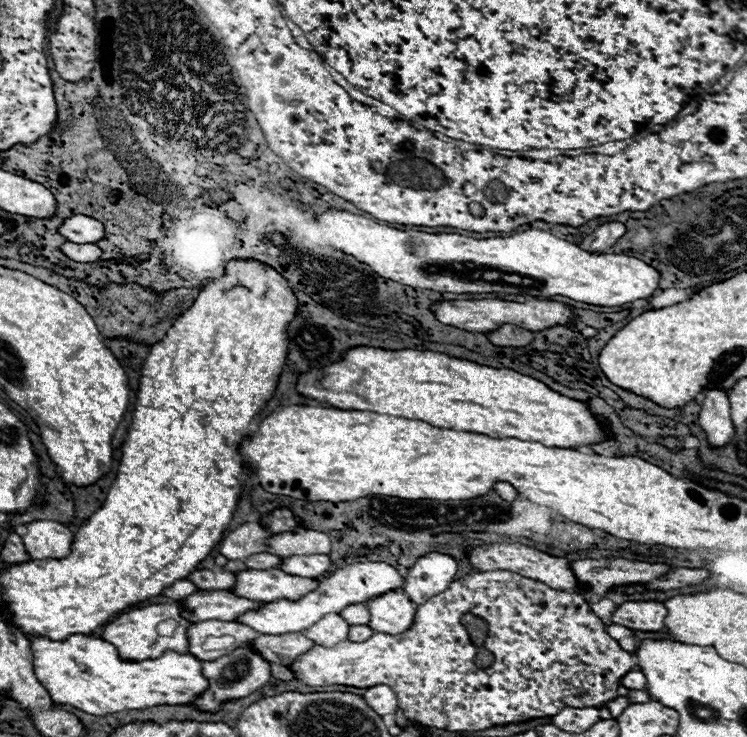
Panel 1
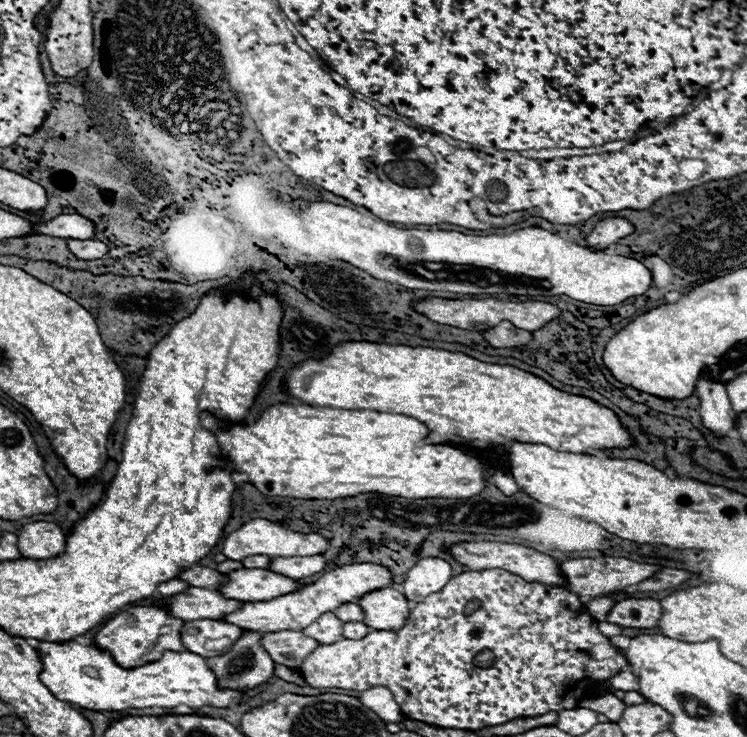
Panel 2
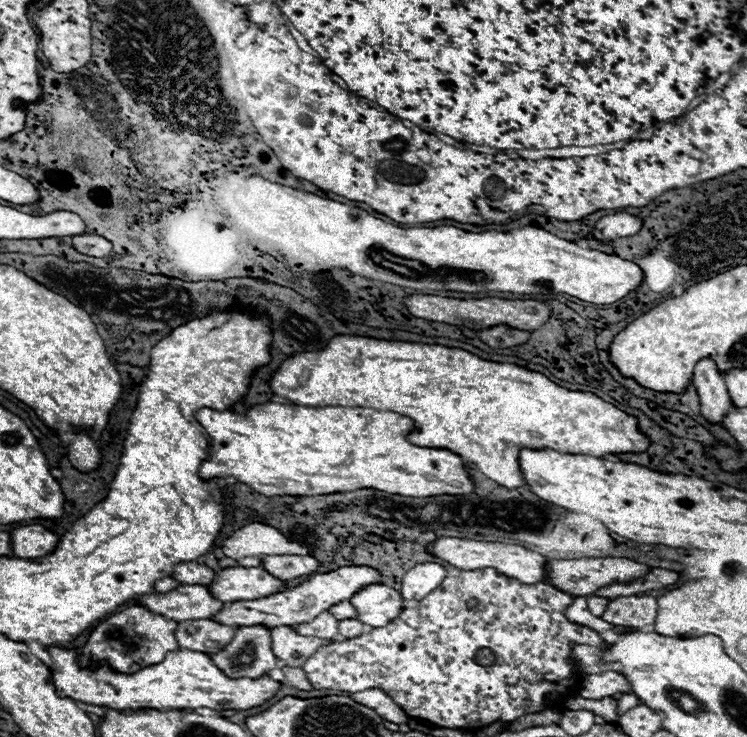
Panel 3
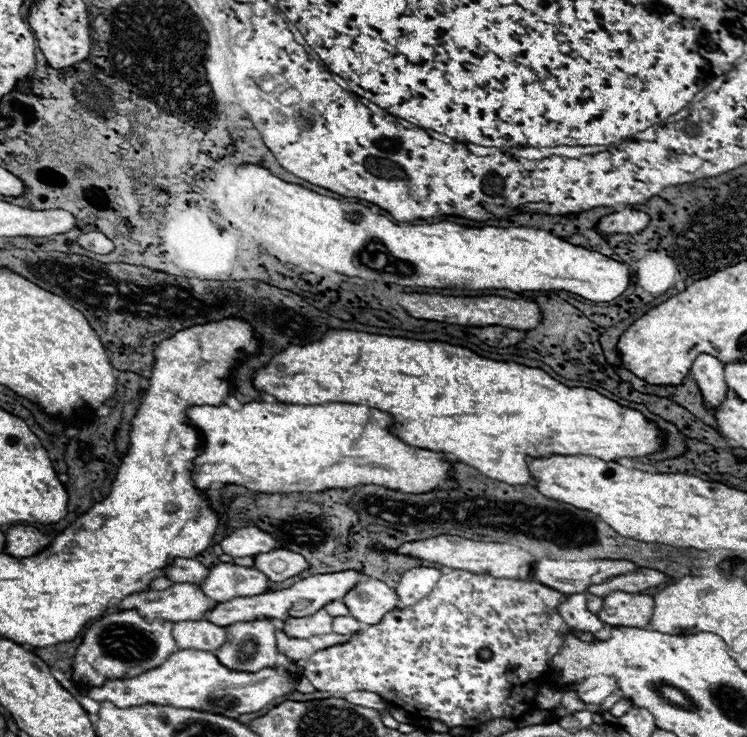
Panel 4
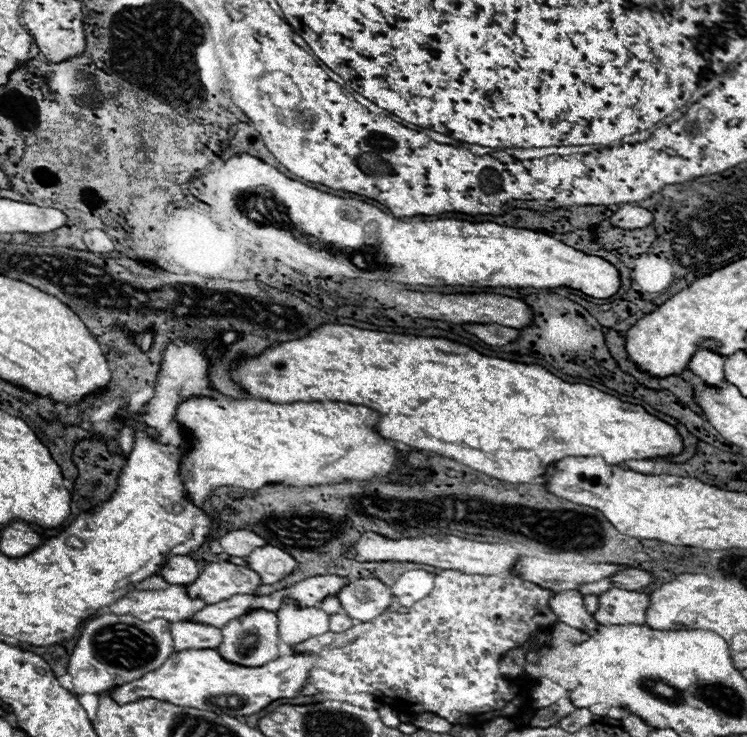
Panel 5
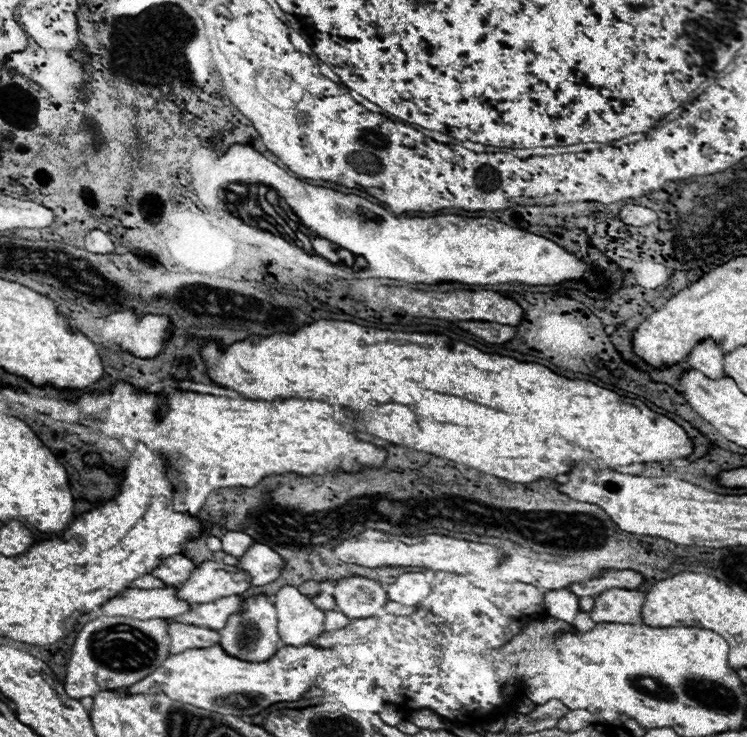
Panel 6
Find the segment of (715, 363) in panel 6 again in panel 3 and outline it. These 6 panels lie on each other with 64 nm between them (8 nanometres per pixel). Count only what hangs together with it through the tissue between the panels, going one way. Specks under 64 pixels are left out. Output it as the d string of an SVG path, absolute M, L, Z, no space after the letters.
M702 358L694 366L692 384L700 396L700 412L710 422L720 424L724 414L730 410L730 396L724 384L724 376L716 368L716 362L710 358Z

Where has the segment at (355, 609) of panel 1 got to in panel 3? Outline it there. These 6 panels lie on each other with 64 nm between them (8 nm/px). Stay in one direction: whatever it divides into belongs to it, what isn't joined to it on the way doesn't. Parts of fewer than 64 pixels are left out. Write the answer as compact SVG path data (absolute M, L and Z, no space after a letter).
M340 602L340 604L332 606L328 612L330 612L334 618L338 618L338 620L344 620L344 618L356 618L356 612L354 612L354 608L350 606L350 602Z

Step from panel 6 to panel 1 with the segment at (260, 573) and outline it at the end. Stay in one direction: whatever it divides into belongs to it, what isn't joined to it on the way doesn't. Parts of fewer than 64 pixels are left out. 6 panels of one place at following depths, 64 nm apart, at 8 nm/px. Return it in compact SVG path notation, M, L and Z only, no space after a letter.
M310 554L310 556L290 556L282 558L280 570L286 574L302 576L302 578L318 578L330 570L330 558L326 554Z

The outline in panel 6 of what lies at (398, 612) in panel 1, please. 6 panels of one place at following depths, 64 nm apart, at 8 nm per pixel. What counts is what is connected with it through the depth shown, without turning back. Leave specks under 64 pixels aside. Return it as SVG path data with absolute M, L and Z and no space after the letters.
M348 576L336 580L332 596L338 610L348 618L376 616L388 602L382 584L364 576Z

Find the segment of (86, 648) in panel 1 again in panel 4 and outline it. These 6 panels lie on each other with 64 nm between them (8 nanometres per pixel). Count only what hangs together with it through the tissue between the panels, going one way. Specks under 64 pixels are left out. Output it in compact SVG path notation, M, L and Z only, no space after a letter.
M176 650L158 668L152 668L130 680L108 680L104 686L92 688L88 692L80 690L80 694L86 694L98 702L110 700L118 708L152 702L152 704L174 706L174 708L196 708L196 710L202 708L206 712L218 712L218 714L224 714L228 710L234 710L238 714L248 714L262 710L278 696L290 694L300 674L304 674L304 662L292 662L290 666L272 666L258 672L236 672L222 666L216 654L212 652Z

